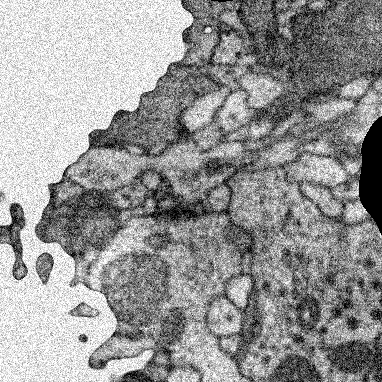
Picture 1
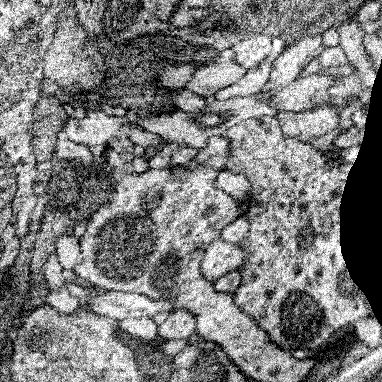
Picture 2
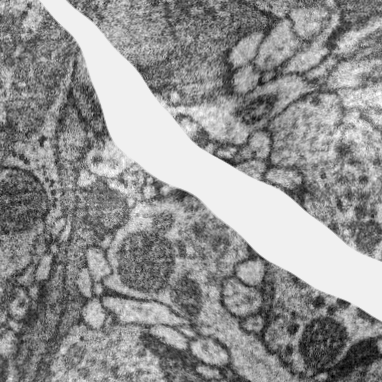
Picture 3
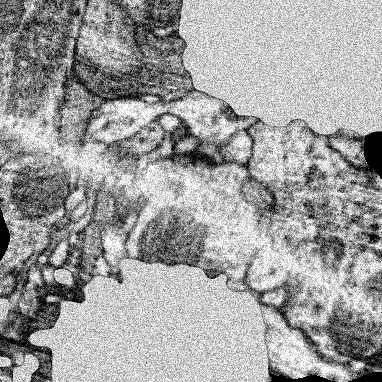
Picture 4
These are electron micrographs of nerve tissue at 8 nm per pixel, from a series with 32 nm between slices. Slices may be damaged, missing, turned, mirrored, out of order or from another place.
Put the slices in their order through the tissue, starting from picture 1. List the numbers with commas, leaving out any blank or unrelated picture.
1, 4, 3, 2

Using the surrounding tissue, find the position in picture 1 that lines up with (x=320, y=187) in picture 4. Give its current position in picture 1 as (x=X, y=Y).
(x=296, y=234)

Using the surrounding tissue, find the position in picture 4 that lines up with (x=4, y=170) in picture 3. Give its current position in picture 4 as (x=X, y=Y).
(x=27, y=156)

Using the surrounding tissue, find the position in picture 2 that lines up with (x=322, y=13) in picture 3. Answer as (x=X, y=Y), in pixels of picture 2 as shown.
(x=264, y=41)

